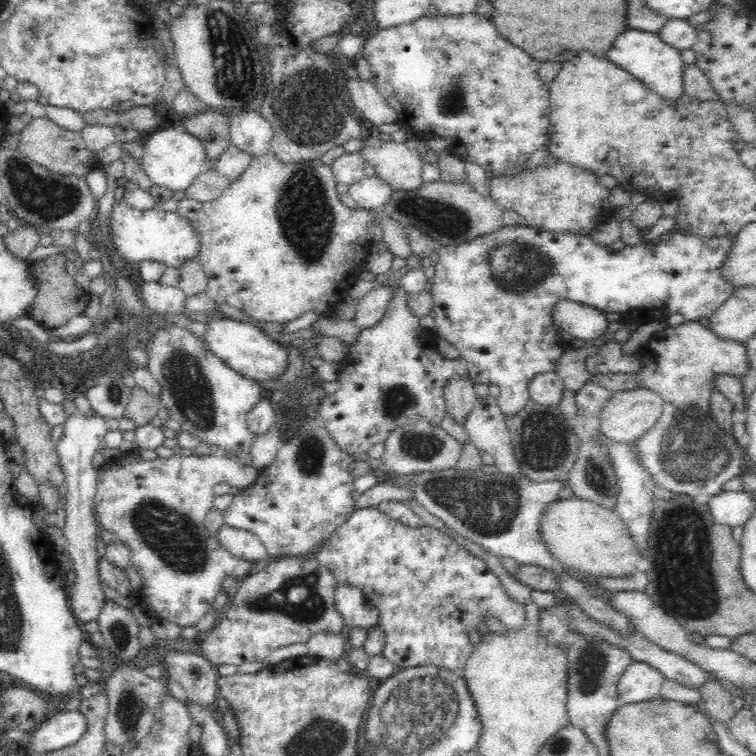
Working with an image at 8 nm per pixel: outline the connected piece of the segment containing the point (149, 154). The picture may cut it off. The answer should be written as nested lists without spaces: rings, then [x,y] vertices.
[[[168,128],[160,132],[151,132],[148,140],[143,144],[143,154],[139,163],[152,184],[176,191],[186,190],[194,179],[207,169],[206,161],[206,149],[200,139],[181,128],[176,130]]]

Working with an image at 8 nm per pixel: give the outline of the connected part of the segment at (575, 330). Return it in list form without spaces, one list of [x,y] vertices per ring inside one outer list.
[[[560,300],[551,318],[556,331],[560,328],[570,336],[588,343],[602,336],[608,326],[608,320],[600,310],[570,300]]]

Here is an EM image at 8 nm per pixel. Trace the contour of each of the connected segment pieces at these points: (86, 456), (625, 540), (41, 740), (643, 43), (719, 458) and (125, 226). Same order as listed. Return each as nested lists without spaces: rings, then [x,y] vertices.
[[[77,412],[66,416],[63,423],[64,432],[56,446],[60,467],[66,482],[66,518],[63,533],[66,537],[64,550],[72,559],[76,580],[69,583],[70,608],[77,622],[82,625],[91,620],[96,620],[100,608],[104,604],[104,594],[100,588],[101,578],[98,570],[98,555],[96,555],[99,525],[94,515],[94,497],[97,489],[97,469],[92,467],[92,458],[99,452],[99,445],[105,440],[108,432],[106,419],[98,413],[84,414]]]
[[[573,496],[568,499],[560,499],[541,513],[540,538],[550,551],[550,554],[568,568],[575,568],[590,577],[624,577],[641,569],[639,562],[644,553],[639,551],[635,540],[624,521],[613,509],[606,509],[595,502],[585,498]]]
[[[51,710],[50,714],[40,724],[38,724],[32,731],[30,740],[30,747],[33,754],[44,754],[47,752],[59,751],[61,748],[74,744],[80,740],[80,736],[84,734],[86,728],[86,719],[82,716],[80,711],[67,711],[67,710]]]
[[[627,28],[612,41],[612,46],[608,48],[605,57],[617,67],[632,74],[636,80],[640,80],[646,88],[656,92],[660,97],[677,100],[684,94],[682,87],[684,61],[680,57],[680,51],[664,43],[658,33]]]
[[[686,321],[675,328],[669,326],[667,329],[663,330],[661,333],[652,338],[648,344],[642,347],[637,354],[638,356],[644,358],[644,361],[646,361],[646,366],[644,366],[640,372],[633,374],[633,376],[636,377],[636,381],[639,382],[640,387],[649,388],[650,390],[657,392],[664,401],[662,414],[659,416],[656,424],[654,424],[654,427],[651,430],[648,430],[644,436],[640,436],[640,440],[636,440],[636,442],[633,443],[634,450],[637,452],[637,454],[639,454],[641,465],[644,466],[647,472],[650,473],[650,476],[653,478],[656,485],[660,485],[663,489],[670,492],[692,496],[693,499],[704,501],[712,496],[716,496],[716,494],[721,492],[720,488],[722,488],[724,482],[730,480],[730,478],[736,477],[743,471],[745,460],[740,457],[740,452],[742,452],[745,448],[744,446],[739,446],[738,443],[740,440],[744,440],[746,435],[746,426],[744,423],[733,423],[731,436],[728,438],[728,441],[723,440],[721,430],[719,430],[719,427],[716,425],[716,421],[712,419],[712,415],[708,413],[710,412],[708,398],[710,398],[710,390],[715,390],[714,383],[712,383],[715,374],[730,374],[740,377],[745,375],[745,373],[748,371],[748,356],[745,350],[745,345],[737,343],[736,341],[721,340],[720,338],[717,338],[708,327],[704,327],[702,324],[699,324],[696,321]]]
[[[115,198],[108,214],[108,227],[116,253],[127,262],[129,268],[150,260],[164,263],[167,267],[180,266],[184,260],[198,256],[200,237],[192,231],[188,219],[177,212],[166,212],[157,206],[134,208],[122,199]]]

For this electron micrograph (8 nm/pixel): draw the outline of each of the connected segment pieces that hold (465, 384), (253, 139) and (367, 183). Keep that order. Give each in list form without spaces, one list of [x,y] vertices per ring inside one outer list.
[[[452,378],[444,391],[447,415],[463,428],[468,413],[472,412],[472,407],[478,400],[474,384],[471,378]]]
[[[254,107],[230,113],[230,142],[251,158],[270,153],[273,130]]]
[[[378,175],[364,177],[348,186],[347,194],[354,200],[358,209],[378,209],[388,202],[393,188]]]

